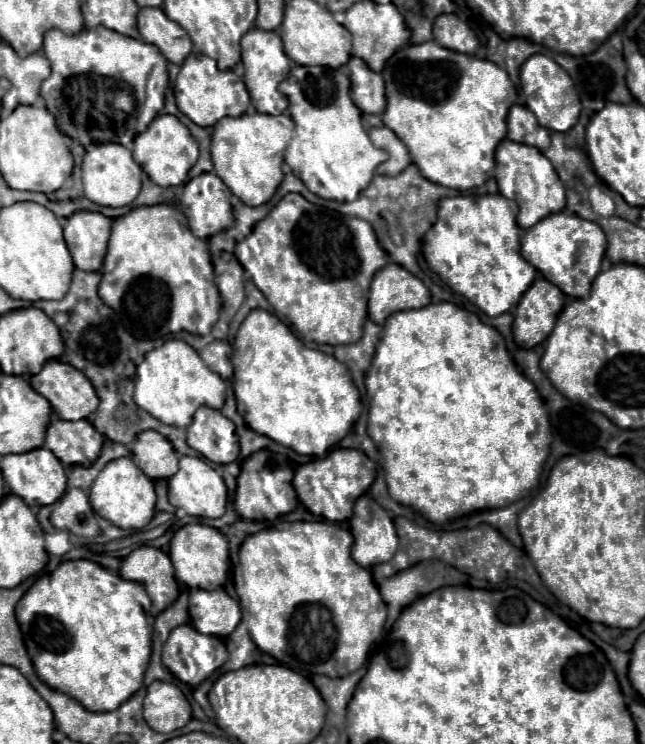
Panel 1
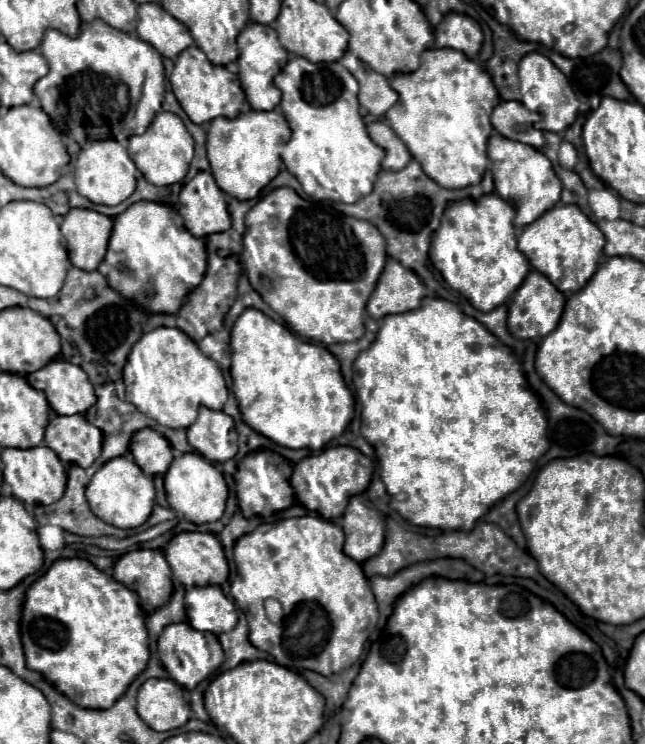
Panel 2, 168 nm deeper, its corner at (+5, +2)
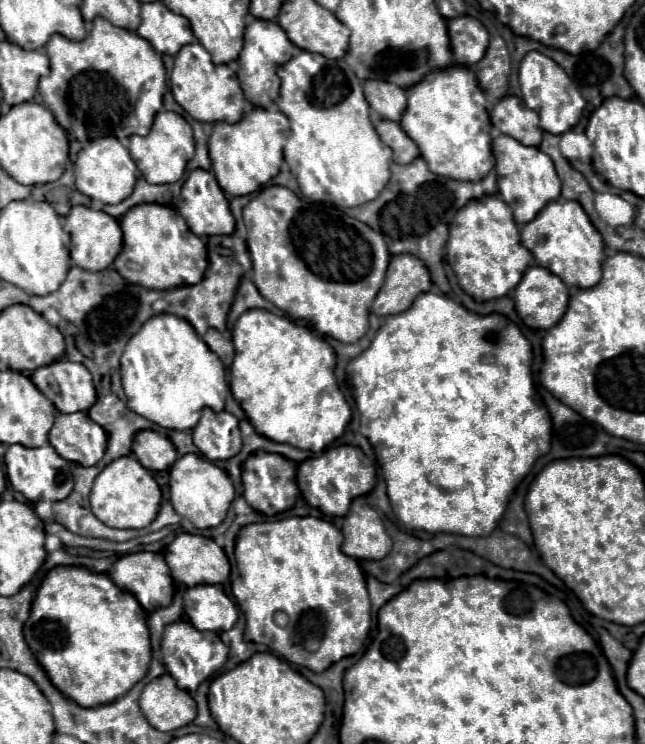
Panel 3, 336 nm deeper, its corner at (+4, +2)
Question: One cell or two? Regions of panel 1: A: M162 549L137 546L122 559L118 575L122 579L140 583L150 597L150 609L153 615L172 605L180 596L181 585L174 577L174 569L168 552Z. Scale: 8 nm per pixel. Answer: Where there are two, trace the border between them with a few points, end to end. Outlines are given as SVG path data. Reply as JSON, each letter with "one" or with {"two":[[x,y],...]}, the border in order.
{"A":"one"}

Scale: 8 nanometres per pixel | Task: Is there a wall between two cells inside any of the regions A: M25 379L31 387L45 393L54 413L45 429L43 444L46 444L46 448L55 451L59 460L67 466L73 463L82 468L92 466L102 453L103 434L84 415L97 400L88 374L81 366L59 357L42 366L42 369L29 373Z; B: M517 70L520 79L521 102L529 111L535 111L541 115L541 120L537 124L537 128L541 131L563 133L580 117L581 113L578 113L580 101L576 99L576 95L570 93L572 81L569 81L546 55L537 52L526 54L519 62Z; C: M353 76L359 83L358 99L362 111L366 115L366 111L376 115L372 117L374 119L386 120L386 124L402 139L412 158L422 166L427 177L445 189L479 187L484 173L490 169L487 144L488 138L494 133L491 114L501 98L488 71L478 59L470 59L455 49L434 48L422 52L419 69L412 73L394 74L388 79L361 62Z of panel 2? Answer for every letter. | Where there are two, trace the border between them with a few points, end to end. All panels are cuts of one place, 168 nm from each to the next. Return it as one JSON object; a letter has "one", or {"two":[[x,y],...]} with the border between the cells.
{"A":{"two":[[83,414],[68,415],[54,415]]},"B":"one","C":{"two":[[389,79],[389,84],[398,94],[398,97],[397,101],[382,118]]}}

